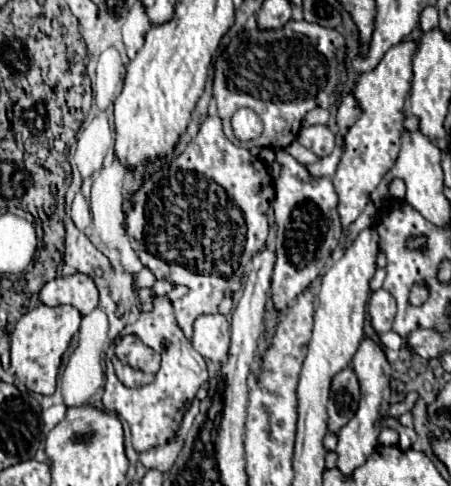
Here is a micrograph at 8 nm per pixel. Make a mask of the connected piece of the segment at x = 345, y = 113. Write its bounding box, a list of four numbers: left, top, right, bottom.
[338,94,360,138]

